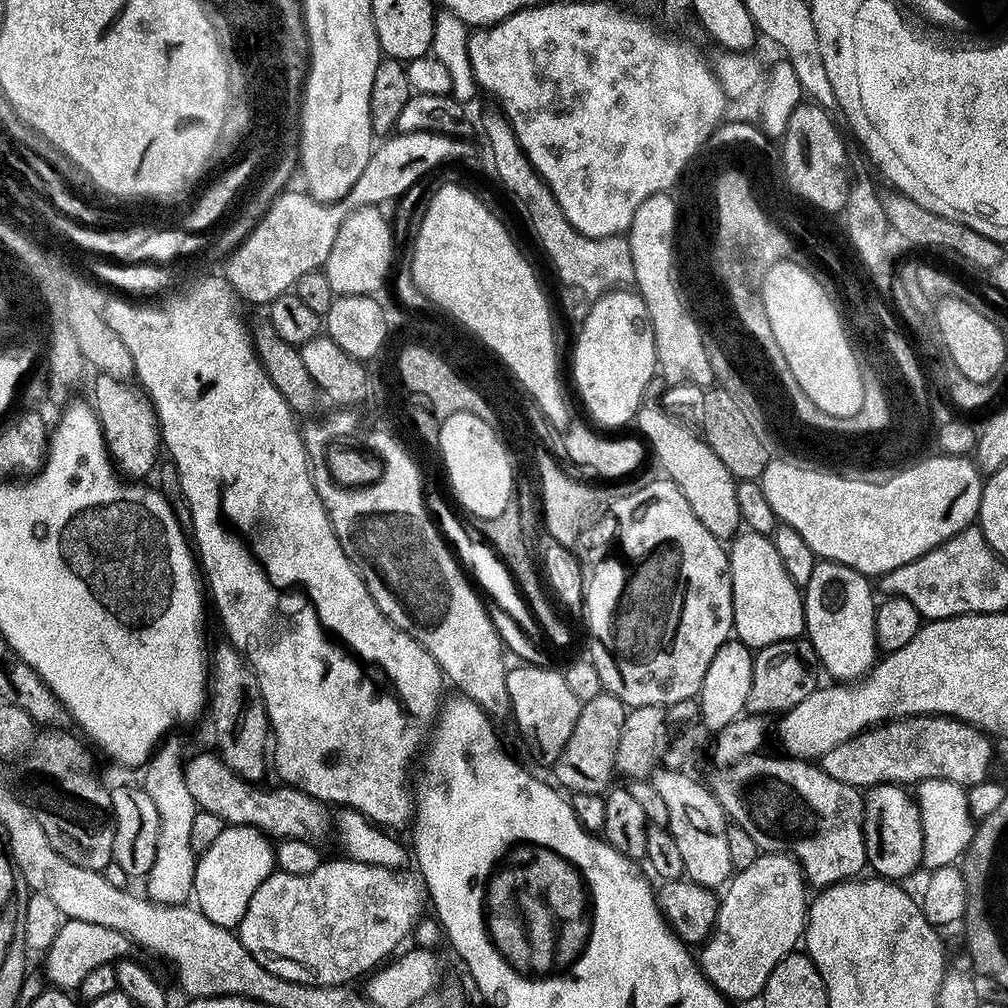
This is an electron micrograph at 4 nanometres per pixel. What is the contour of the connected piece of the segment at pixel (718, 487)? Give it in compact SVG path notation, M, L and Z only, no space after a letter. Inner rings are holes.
M660 406L648 407L641 407L638 413L639 435L646 441L651 455L653 452L660 459L664 467L663 475L676 483L677 490L683 494L686 502L690 502L690 510L694 510L698 522L702 522L710 534L714 534L721 542L731 541L742 524L736 493L737 479L722 464L706 440L692 433L695 431L691 427L673 419Z

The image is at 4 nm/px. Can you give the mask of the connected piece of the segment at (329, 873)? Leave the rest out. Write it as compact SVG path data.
M325 859L312 873L273 871L261 882L258 890L254 890L238 929L240 945L271 972L278 974L278 978L299 984L347 985L355 976L363 977L383 965L397 951L395 948L413 935L413 928L422 916L421 881L415 875L407 876L404 870L341 859Z

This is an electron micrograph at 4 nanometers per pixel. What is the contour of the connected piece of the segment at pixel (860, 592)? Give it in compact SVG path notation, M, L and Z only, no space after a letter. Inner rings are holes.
M817 559L814 574L810 574L810 582L803 589L804 597L804 632L812 643L818 659L824 663L826 671L836 682L852 682L864 675L878 659L876 647L876 631L874 618L876 617L877 597L872 597L869 577L863 572L854 570L845 564L833 560Z

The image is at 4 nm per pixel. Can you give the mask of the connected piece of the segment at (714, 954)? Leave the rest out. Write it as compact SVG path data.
M768 850L768 853L757 855L757 858L754 862L750 862L750 866L739 869L727 881L726 887L723 889L724 897L721 895L719 897L719 904L717 906L716 920L715 924L711 929L710 935L703 941L702 947L698 952L698 963L700 965L701 972L704 973L704 976L720 991L725 998L729 1001L735 1002L735 1000L752 1000L763 993L764 987L767 984L767 979L770 978L771 972L784 957L791 953L793 949L801 943L802 937L804 935L804 925L806 923L806 896L804 900L804 884L806 885L806 877L797 861L793 859L791 855L785 854L780 850Z

